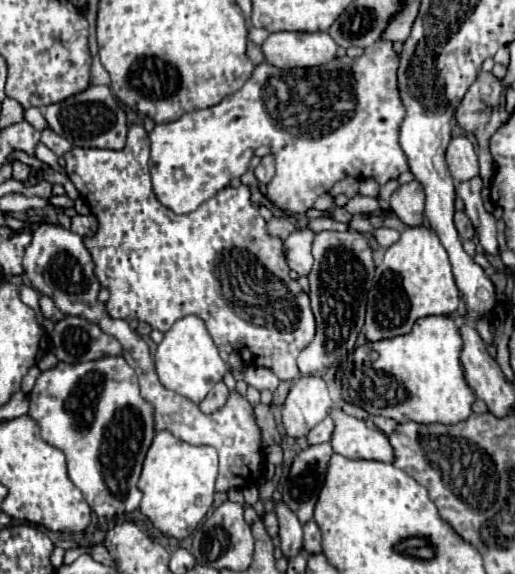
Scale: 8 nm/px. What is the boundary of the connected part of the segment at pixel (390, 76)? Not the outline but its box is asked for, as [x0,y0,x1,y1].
[150,41,408,215]

